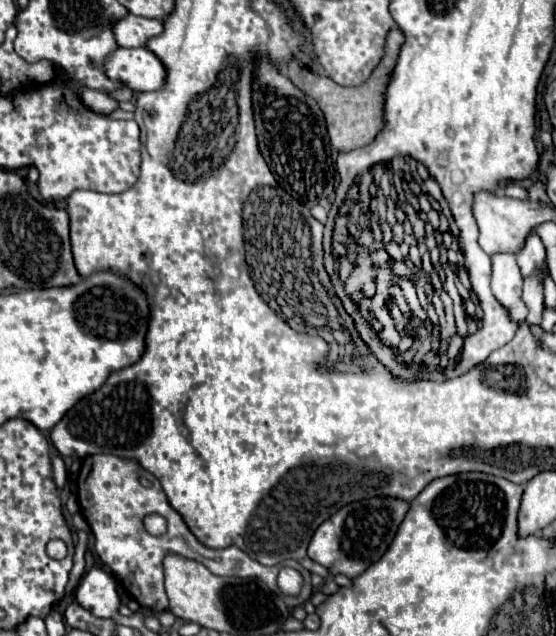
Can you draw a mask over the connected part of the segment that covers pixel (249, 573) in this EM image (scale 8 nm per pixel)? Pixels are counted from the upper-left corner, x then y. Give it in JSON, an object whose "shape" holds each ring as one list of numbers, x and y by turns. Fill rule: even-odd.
{"shape":[[112,454,88,456,78,474,78,504,82,508,84,520,88,522,94,534,94,548,98,558,114,572,114,576,124,584,124,588,136,598,136,602,142,608,156,612,168,610,168,598,164,592,164,572,162,572,162,560,168,552,196,560,218,576,260,578,272,590,276,590,276,576,280,568,292,566,304,574,302,594,312,594,310,572,294,560,286,560,284,564,276,566,262,566,260,562,248,558,248,554,236,546,228,546,224,550,212,550,202,546,188,530,182,516,168,504,160,482,150,472,146,472,138,462,124,460],[146,514,164,516,168,520,168,532,164,536,148,534,142,526,142,518]]}

